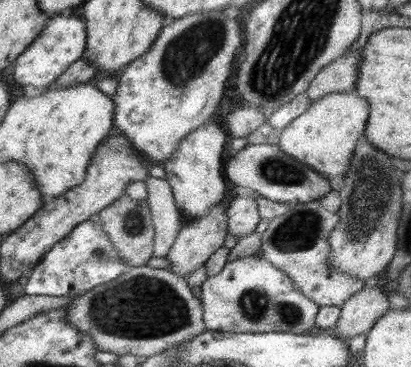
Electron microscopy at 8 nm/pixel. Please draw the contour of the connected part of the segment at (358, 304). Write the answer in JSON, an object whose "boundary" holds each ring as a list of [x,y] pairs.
{"boundary":[[[379,285],[374,288],[364,288],[355,293],[340,307],[340,316],[330,333],[347,340],[363,333],[367,334],[389,308],[388,295],[385,295]]]}

